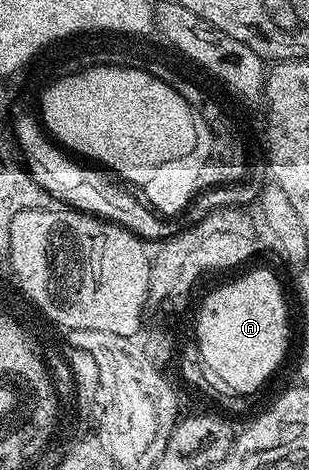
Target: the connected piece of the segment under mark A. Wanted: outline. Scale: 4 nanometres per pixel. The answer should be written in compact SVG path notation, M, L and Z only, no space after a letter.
M264 271L244 273L220 285L200 305L194 342L200 348L204 368L214 378L221 377L233 394L255 394L255 389L279 367L288 349L288 305L284 302L281 279L267 277Z

